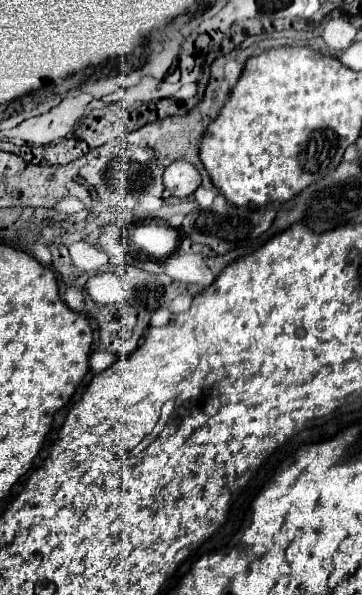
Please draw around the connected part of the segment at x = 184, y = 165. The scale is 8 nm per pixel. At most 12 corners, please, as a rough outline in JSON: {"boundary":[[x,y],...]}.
{"boundary":[[188,161],[164,169],[164,187],[174,197],[190,197],[200,173]]}

